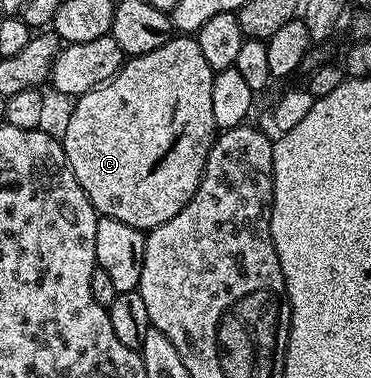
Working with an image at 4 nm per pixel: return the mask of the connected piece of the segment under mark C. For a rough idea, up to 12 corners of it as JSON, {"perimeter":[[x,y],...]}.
{"perimeter":[[176,34],[73,103],[64,153],[100,216],[151,230],[218,135]]}

